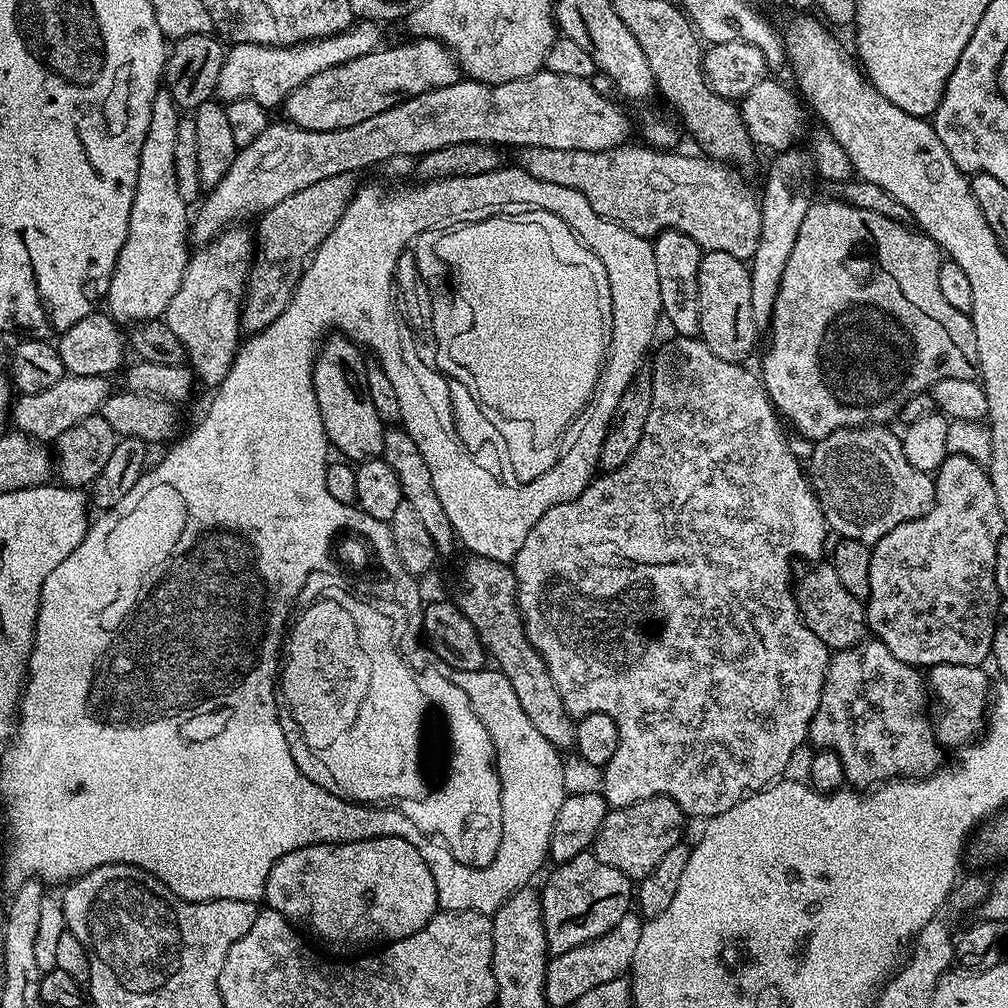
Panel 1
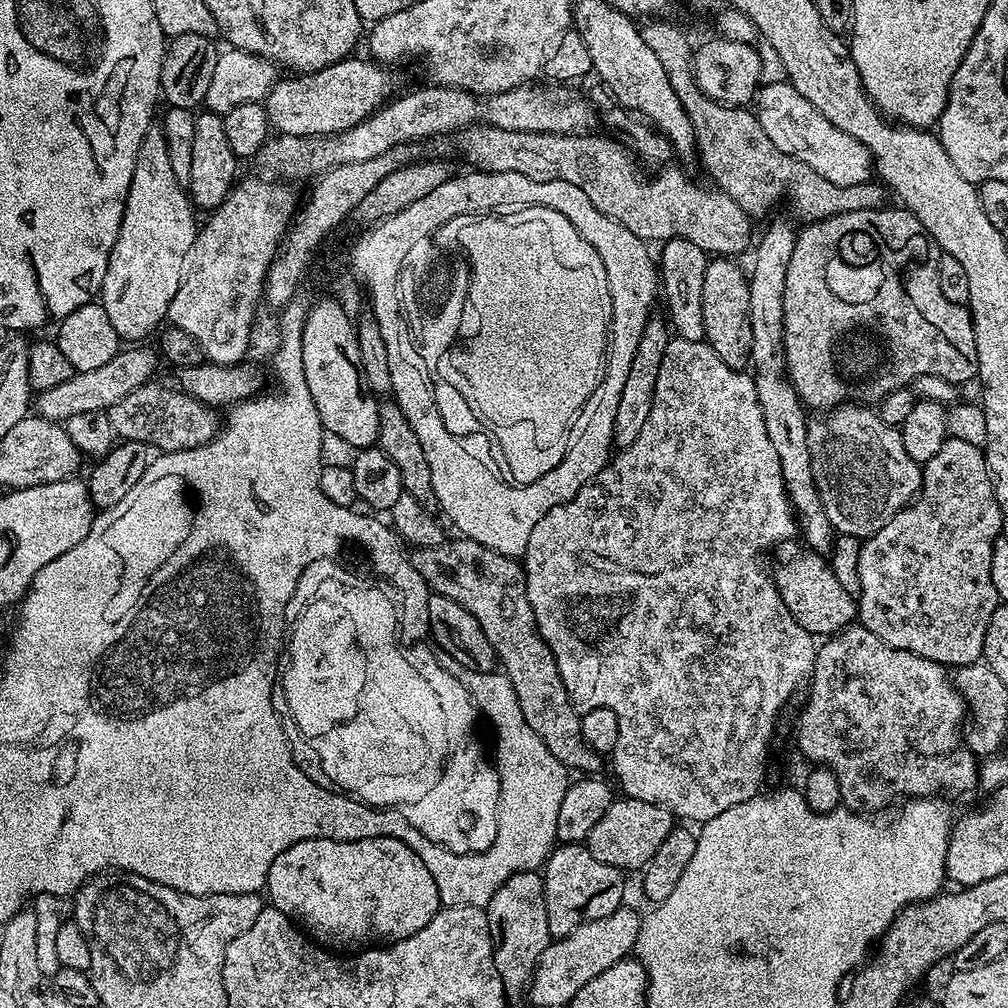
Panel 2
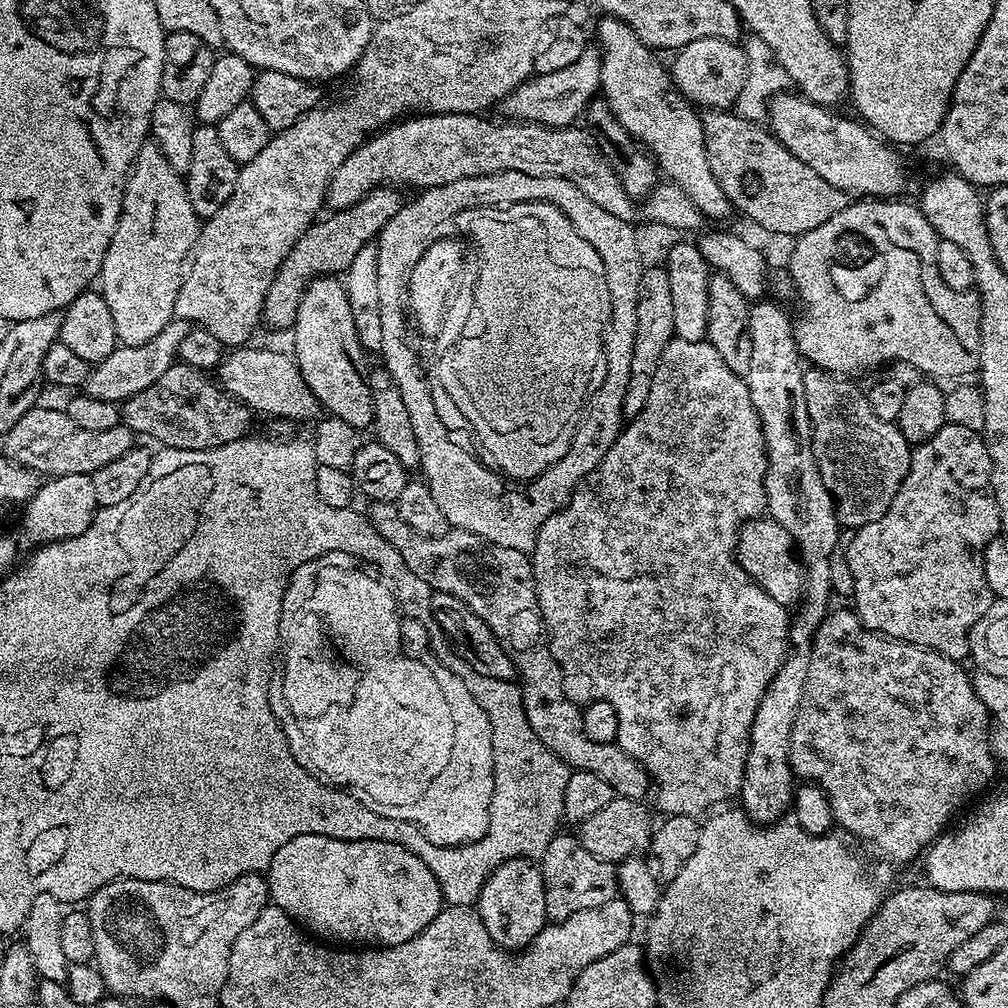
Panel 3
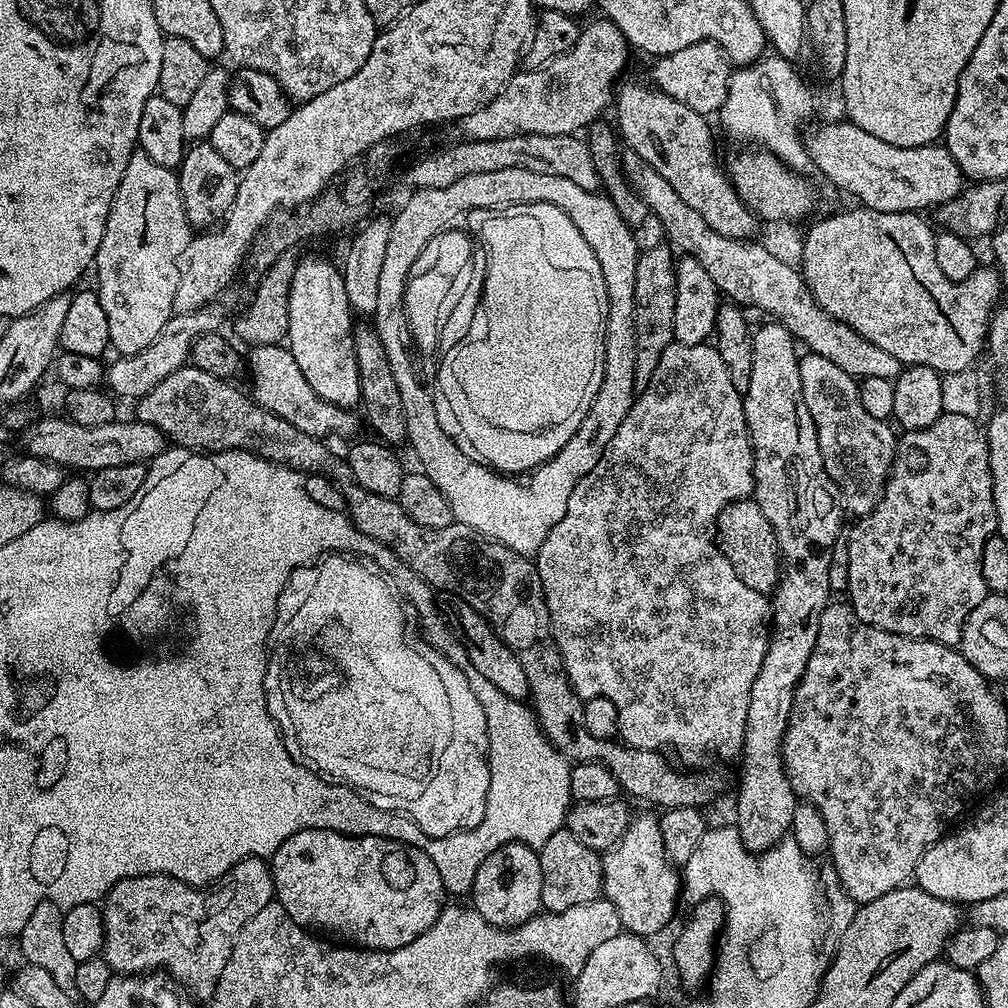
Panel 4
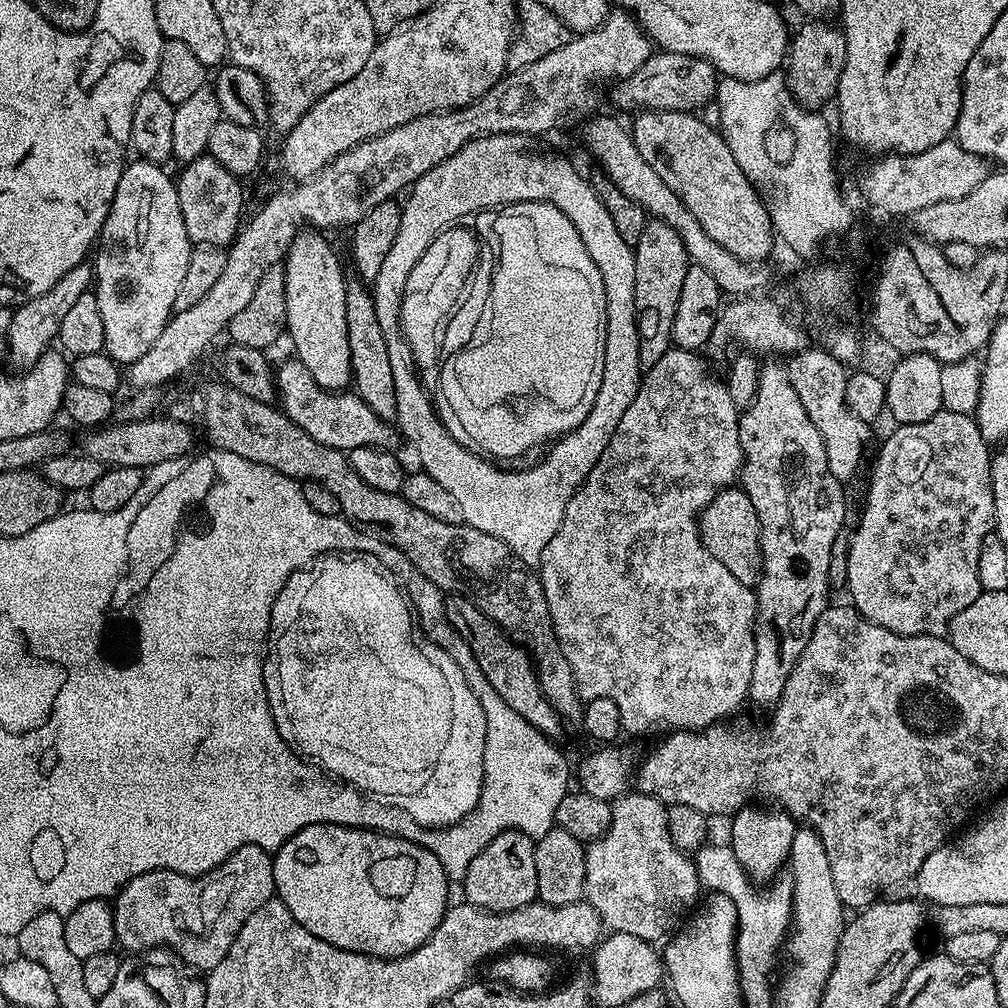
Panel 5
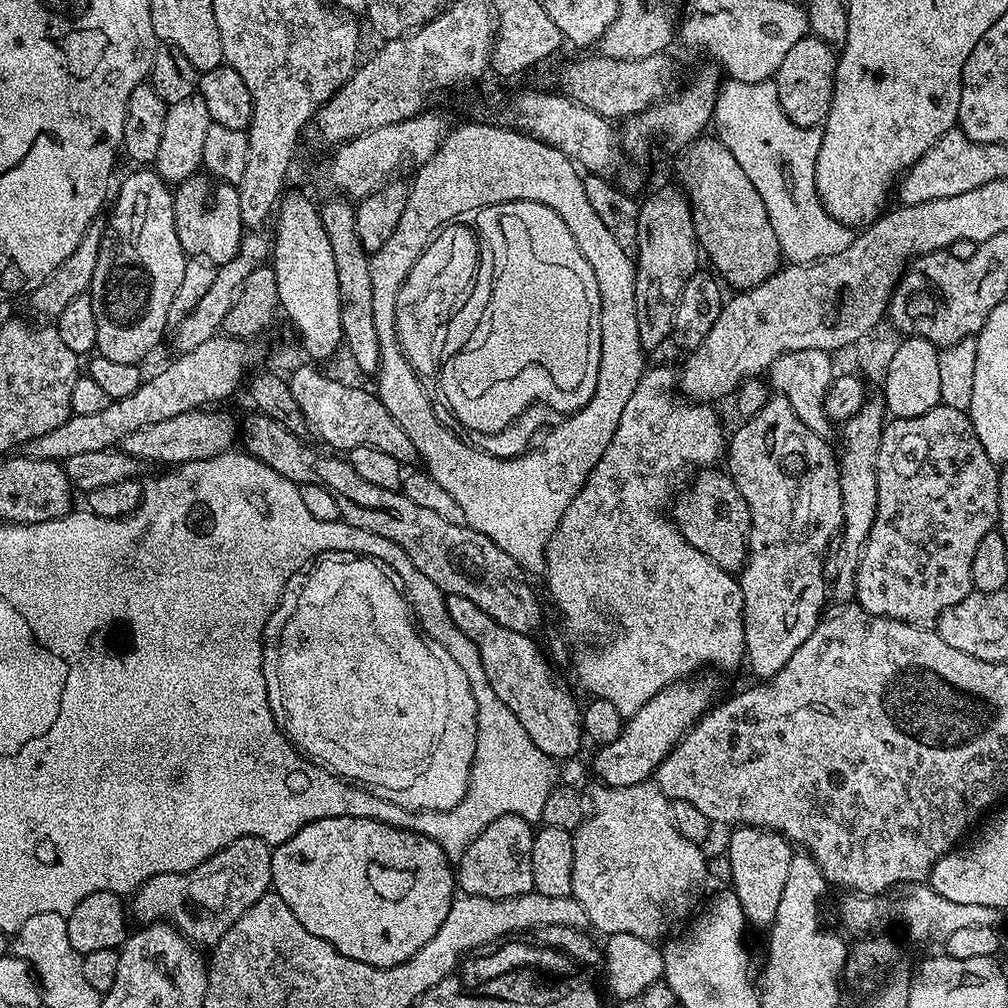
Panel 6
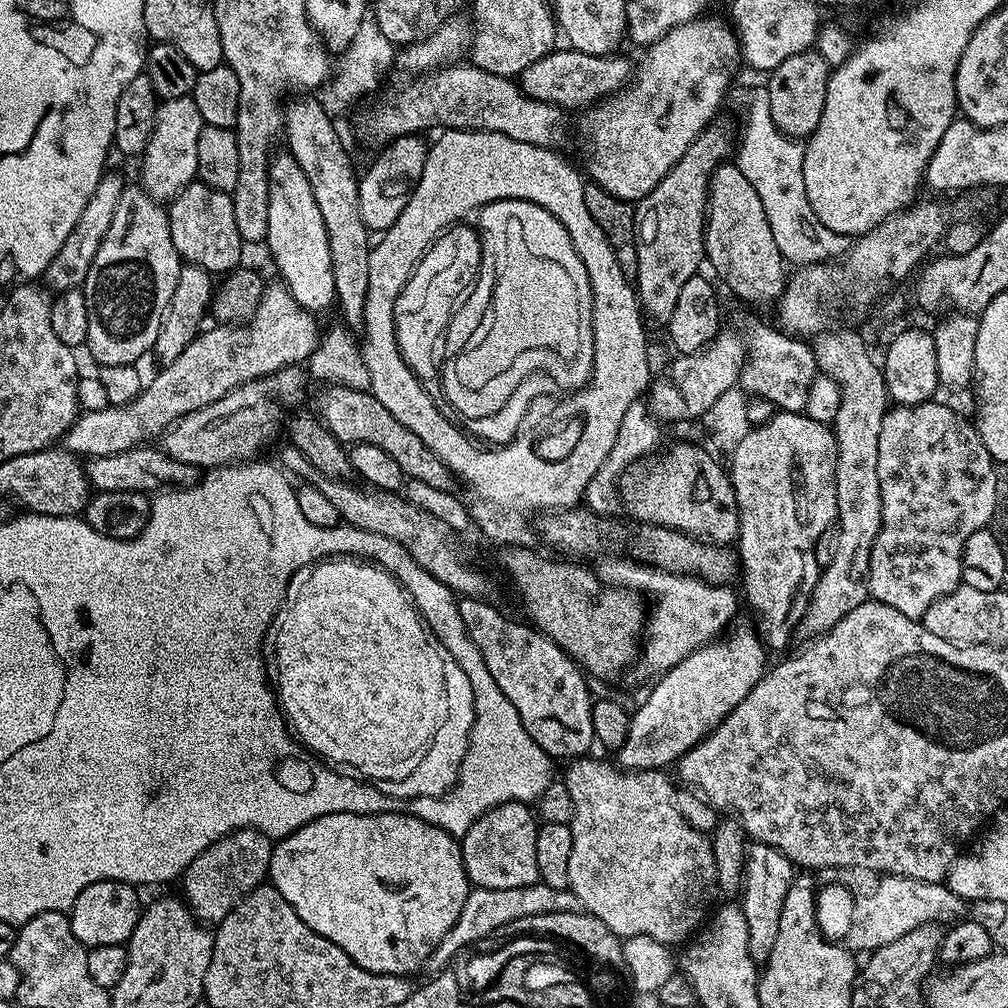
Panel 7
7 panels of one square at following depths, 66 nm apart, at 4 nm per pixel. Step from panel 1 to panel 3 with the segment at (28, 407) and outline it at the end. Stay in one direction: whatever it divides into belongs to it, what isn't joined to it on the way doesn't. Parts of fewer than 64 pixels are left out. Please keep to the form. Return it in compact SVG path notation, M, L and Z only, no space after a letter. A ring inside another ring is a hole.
M173 318L162 331L154 334L154 338L150 338L150 342L142 342L142 346L118 346L110 355L102 358L102 362L89 367L83 395L119 405L134 398L134 394L142 394L146 386L158 382L158 378L162 378L162 374L166 374L166 370L177 363L178 346L182 346L182 338L186 338L189 327L187 320Z

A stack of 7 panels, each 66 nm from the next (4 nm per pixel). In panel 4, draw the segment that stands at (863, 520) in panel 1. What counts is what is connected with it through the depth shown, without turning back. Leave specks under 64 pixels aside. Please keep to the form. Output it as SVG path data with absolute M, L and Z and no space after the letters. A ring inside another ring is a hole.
M814 352L801 355L800 377L802 398L806 398L806 410L810 410L810 418L814 418L822 462L826 466L826 474L830 474L834 482L843 511L847 515L849 512L852 518L870 514L882 498L884 483L888 481L888 474L892 471L892 459L896 457L898 436L897 433L892 433L893 425L866 414L866 408L860 401L858 380L828 358L820 357Z

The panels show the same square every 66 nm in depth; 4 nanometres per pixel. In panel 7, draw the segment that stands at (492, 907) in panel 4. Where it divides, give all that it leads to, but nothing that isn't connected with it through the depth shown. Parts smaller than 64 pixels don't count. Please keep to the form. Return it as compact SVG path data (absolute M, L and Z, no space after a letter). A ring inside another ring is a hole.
M518 800L499 804L486 814L482 814L482 818L478 818L460 840L460 853L469 885L490 890L510 890L514 886L530 886L537 883L540 879L538 858L534 858L537 827L538 820L533 809L527 804L521 804Z

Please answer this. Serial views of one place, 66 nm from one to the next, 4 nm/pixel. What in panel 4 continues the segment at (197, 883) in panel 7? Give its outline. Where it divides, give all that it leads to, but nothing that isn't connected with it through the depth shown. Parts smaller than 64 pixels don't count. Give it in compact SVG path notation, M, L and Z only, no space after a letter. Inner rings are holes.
M256 854L247 856L215 884L205 888L184 884L172 876L135 876L119 880L102 901L102 955L113 973L144 974L149 970L163 970L177 985L185 984L180 986L193 997L201 996L201 1001L207 1002L214 994L218 978L222 978L222 970L226 970L226 962L242 926L250 922L250 918L254 918L262 906L273 903L275 890L269 861Z

